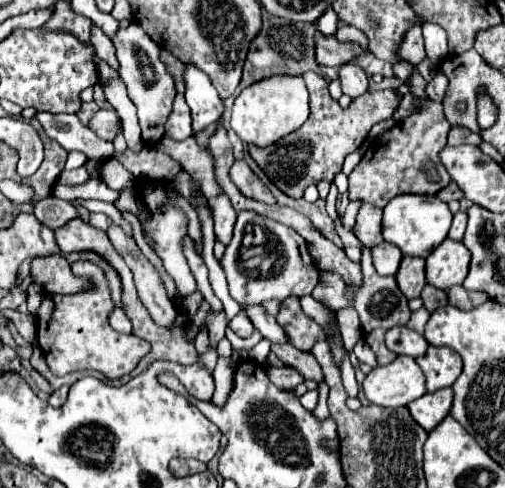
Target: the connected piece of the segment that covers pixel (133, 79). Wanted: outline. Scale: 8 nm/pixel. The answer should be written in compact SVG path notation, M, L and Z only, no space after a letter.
M131 24L129 28L121 28L117 36L113 38L113 44L117 48L117 60L119 60L119 76L127 84L129 98L137 106L137 118L141 126L141 140L143 144L155 146L163 134L165 134L165 122L171 114L173 98L175 98L175 82L173 76L167 72L165 64L159 58L159 44L155 44L139 24Z

